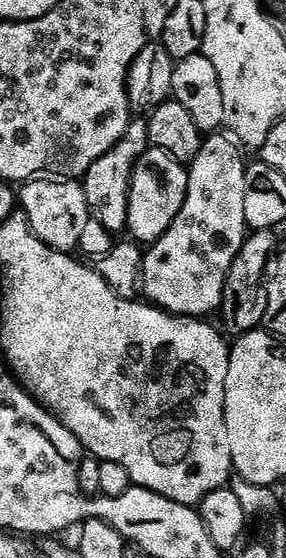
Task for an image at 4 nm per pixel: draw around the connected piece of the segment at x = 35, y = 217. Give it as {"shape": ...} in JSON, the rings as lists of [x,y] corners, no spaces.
{"shape":[[[38,177],[20,188],[19,207],[29,227],[48,247],[66,253],[78,250],[79,237],[83,237],[83,229],[91,218],[87,193],[80,182],[62,181],[57,177]]]}

